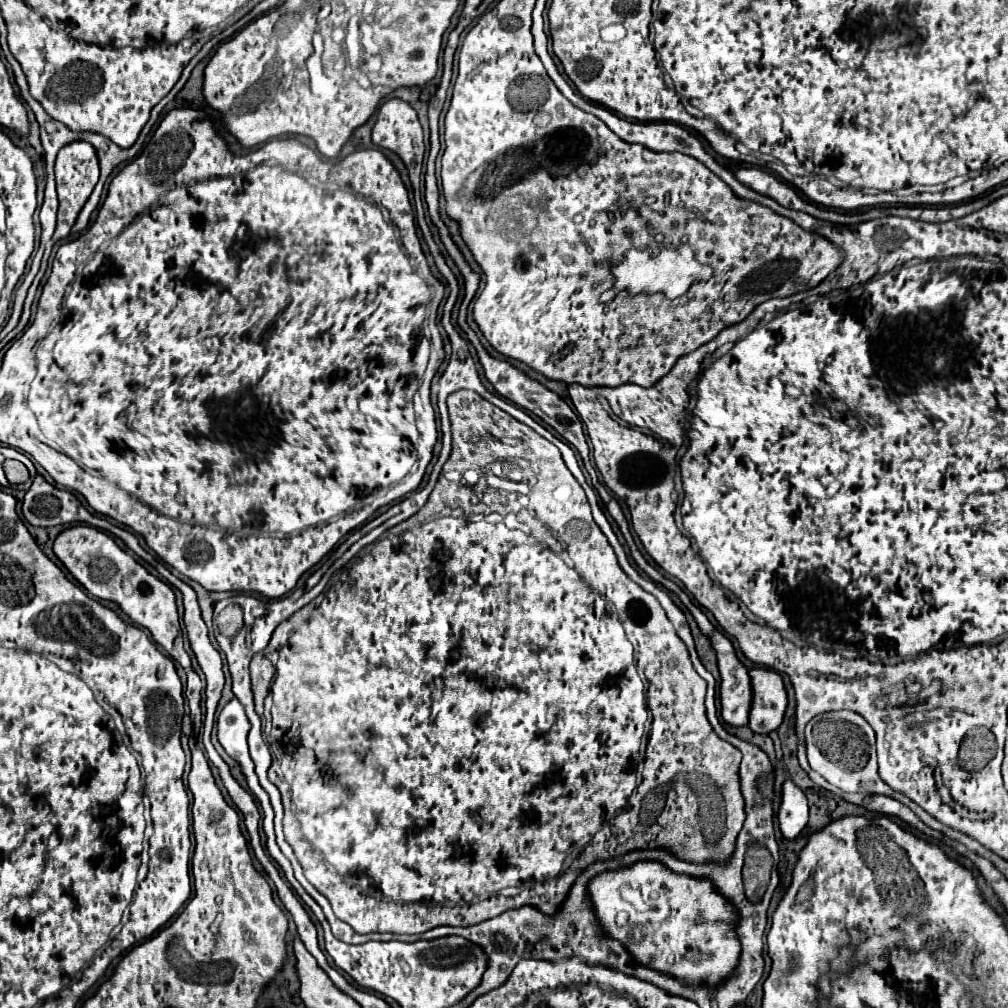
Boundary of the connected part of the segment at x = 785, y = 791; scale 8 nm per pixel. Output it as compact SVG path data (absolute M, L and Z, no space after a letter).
M788 778L782 784L782 800L778 808L778 826L780 832L790 838L798 836L808 824L808 802L804 792Z

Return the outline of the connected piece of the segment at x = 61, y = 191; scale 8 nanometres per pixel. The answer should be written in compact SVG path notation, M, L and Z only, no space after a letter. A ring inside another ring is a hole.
M72 142L68 146L64 146L58 152L56 158L56 186L58 186L58 200L60 200L60 208L58 208L58 224L56 224L56 232L54 232L54 240L62 240L70 234L84 202L88 200L88 196L92 194L96 182L100 176L100 168L98 168L98 158L96 158L96 150L88 144L88 142Z

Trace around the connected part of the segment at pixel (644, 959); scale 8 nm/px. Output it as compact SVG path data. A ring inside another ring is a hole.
M636 862L624 870L600 874L590 882L588 890L604 932L620 940L642 966L672 974L686 984L706 982L716 986L738 964L742 950L734 932L738 916L734 906L714 892L710 880L696 880L686 874L678 876L660 862ZM622 886L642 894L642 912L622 900ZM618 912L628 912L628 926L616 926Z

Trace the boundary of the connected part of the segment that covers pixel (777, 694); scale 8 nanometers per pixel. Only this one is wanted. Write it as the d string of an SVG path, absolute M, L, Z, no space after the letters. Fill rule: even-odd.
M750 668L748 674L752 682L752 710L748 716L750 730L758 734L778 730L788 704L782 676L768 668Z

